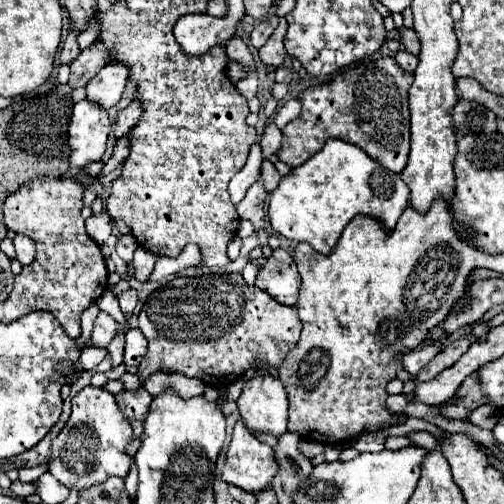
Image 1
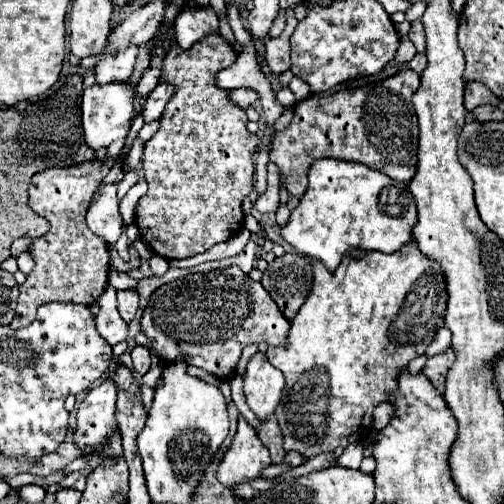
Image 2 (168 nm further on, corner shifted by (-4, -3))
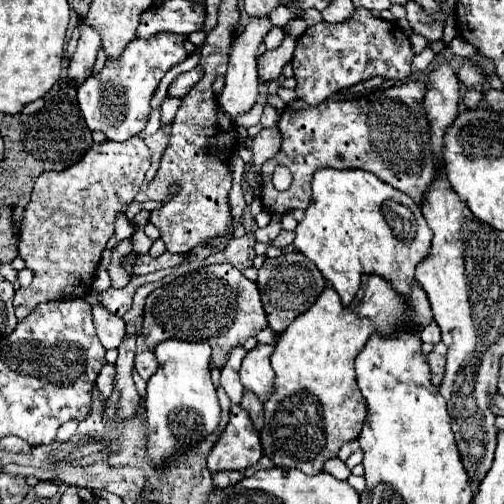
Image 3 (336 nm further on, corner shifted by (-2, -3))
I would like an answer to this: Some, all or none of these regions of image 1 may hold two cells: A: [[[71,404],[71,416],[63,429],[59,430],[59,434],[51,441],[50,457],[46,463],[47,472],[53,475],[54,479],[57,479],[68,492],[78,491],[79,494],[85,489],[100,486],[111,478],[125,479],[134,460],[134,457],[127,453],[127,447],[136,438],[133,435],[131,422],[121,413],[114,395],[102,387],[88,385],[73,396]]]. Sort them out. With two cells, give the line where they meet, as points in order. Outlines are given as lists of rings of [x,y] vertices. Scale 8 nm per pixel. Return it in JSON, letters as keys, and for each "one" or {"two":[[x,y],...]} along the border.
{"A":"one"}

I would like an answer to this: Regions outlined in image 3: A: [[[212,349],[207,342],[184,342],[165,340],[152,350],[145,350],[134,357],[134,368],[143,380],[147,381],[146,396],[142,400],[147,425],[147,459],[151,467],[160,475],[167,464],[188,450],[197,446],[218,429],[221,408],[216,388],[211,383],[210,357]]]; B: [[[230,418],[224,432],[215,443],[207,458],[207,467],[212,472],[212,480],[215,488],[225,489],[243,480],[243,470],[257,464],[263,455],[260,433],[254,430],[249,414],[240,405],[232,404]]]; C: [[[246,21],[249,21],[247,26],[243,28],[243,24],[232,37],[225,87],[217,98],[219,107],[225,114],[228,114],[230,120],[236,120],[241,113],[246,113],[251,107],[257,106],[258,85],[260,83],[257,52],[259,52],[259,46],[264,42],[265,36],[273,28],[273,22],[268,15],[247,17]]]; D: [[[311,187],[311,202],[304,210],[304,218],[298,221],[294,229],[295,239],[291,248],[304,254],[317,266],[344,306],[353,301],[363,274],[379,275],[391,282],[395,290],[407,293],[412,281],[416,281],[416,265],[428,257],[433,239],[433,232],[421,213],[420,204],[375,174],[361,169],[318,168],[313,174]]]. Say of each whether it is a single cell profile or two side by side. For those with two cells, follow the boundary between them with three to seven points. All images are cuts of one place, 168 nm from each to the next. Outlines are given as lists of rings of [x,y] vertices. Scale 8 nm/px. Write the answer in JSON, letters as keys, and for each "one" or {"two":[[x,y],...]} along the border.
{"A":{"two":[[154,351],[157,366],[147,381]]},"B":{"two":[[242,471],[218,471],[212,474]]},"C":"one","D":"one"}

